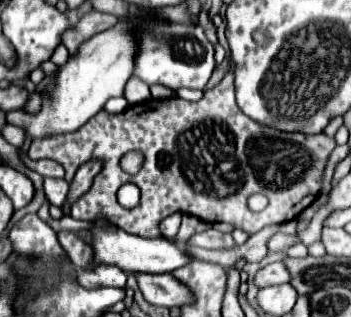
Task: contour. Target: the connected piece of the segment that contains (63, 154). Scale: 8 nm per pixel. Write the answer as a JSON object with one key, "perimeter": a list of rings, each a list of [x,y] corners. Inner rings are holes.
{"perimeter":[[[231,64],[231,70],[225,74],[225,78],[221,80],[221,84],[217,84],[213,90],[207,90],[199,102],[187,102],[187,100],[183,100],[183,98],[169,98],[169,100],[147,100],[147,102],[143,102],[143,104],[129,106],[129,108],[125,108],[125,110],[119,112],[119,114],[111,114],[111,112],[101,110],[99,114],[95,114],[95,118],[91,118],[89,122],[85,122],[85,124],[83,124],[79,130],[75,130],[75,132],[69,132],[69,134],[55,134],[55,136],[49,136],[49,138],[37,138],[37,140],[33,140],[27,154],[29,154],[29,158],[33,158],[33,160],[51,158],[51,160],[57,160],[59,164],[63,164],[63,168],[65,168],[65,180],[67,180],[67,182],[73,180],[77,168],[79,168],[83,162],[87,162],[89,158],[99,158],[99,160],[103,162],[103,168],[101,168],[101,172],[95,176],[95,182],[93,182],[91,190],[75,202],[75,206],[73,206],[73,210],[71,210],[71,216],[77,218],[77,220],[95,220],[95,218],[103,216],[103,218],[107,218],[109,222],[113,222],[115,226],[119,226],[121,230],[125,230],[125,232],[129,232],[129,234],[135,234],[135,236],[141,236],[141,238],[157,238],[157,226],[161,224],[161,220],[167,218],[167,216],[171,216],[171,214],[175,214],[175,212],[193,214],[193,216],[197,216],[197,218],[201,218],[201,220],[205,220],[205,222],[209,222],[209,224],[213,224],[213,222],[229,222],[229,224],[233,224],[235,228],[241,228],[241,230],[245,230],[245,232],[249,232],[249,234],[255,234],[255,232],[259,232],[263,226],[269,226],[269,224],[281,224],[281,222],[293,220],[293,218],[295,218],[297,214],[301,214],[309,204],[313,204],[315,198],[319,196],[319,190],[321,190],[321,174],[323,174],[327,156],[331,154],[333,148],[335,148],[335,140],[329,138],[329,136],[325,136],[323,132],[321,132],[321,134],[311,134],[311,136],[305,136],[305,134],[291,134],[291,132],[279,132],[279,130],[275,130],[275,128],[267,128],[267,126],[259,124],[259,122],[251,120],[249,116],[245,116],[245,114],[239,110],[237,102],[235,102],[233,64]],[[129,150],[141,150],[141,152],[145,154],[145,164],[143,164],[143,168],[141,168],[141,172],[139,172],[137,176],[131,176],[131,174],[127,174],[127,172],[123,172],[123,170],[119,168],[119,158],[121,158],[121,154],[125,154],[125,152],[129,152]],[[125,182],[131,182],[131,184],[139,186],[139,190],[143,192],[143,194],[141,194],[141,200],[139,200],[139,204],[137,204],[137,208],[127,210],[127,208],[119,206],[119,202],[117,202],[117,190],[119,190]],[[255,192],[261,192],[261,194],[265,194],[265,196],[269,198],[269,206],[267,206],[263,212],[251,212],[251,210],[247,208],[247,198],[249,198],[251,194],[255,194]]]}

